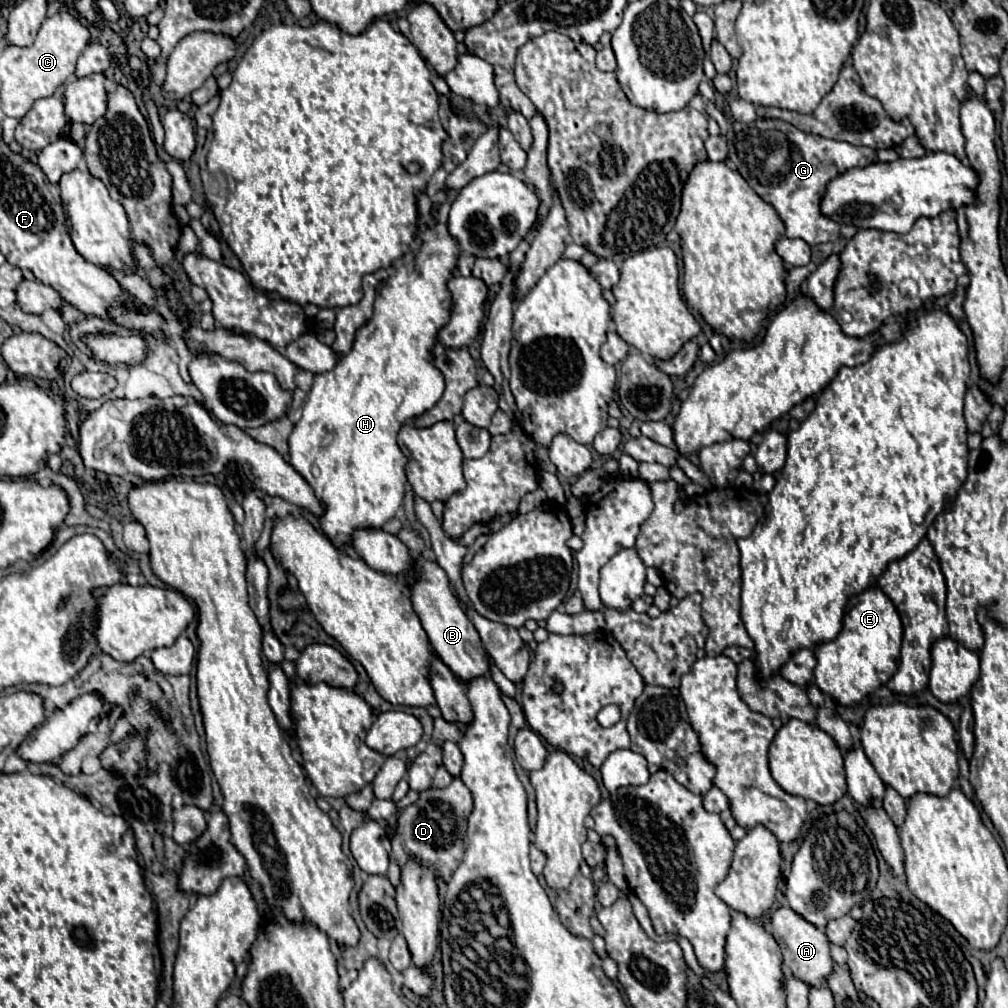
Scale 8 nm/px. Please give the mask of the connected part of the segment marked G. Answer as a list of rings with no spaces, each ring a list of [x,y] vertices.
[[[758,117],[752,123],[734,121],[726,133],[728,161],[748,181],[748,185],[770,203],[786,225],[786,237],[804,239],[808,245],[840,239],[840,223],[820,211],[820,201],[832,179],[854,167],[876,163],[876,151],[856,147],[844,141],[832,141],[818,135],[792,129],[782,119]]]

